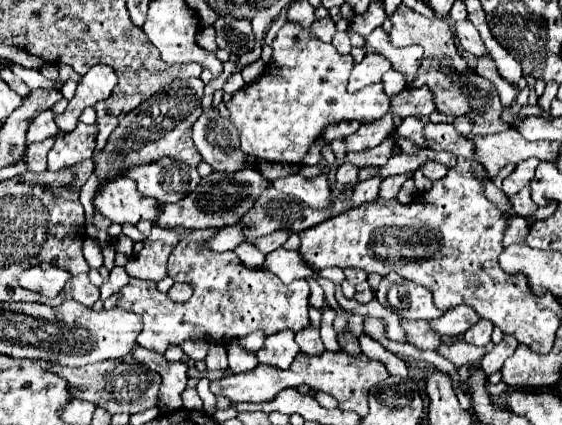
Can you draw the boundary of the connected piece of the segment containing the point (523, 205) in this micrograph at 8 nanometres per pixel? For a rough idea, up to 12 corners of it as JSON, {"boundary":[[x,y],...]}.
{"boundary":[[524,186],[512,200],[516,212],[524,218],[538,210]]}

